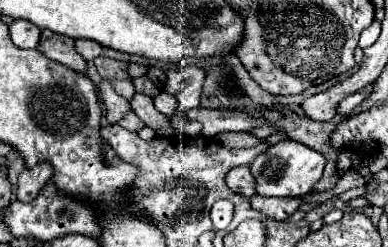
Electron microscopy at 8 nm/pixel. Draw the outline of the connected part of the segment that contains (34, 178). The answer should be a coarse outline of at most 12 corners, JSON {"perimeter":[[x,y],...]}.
{"perimeter":[[52,165],[24,169],[18,179],[16,197],[34,201],[50,181]]}

